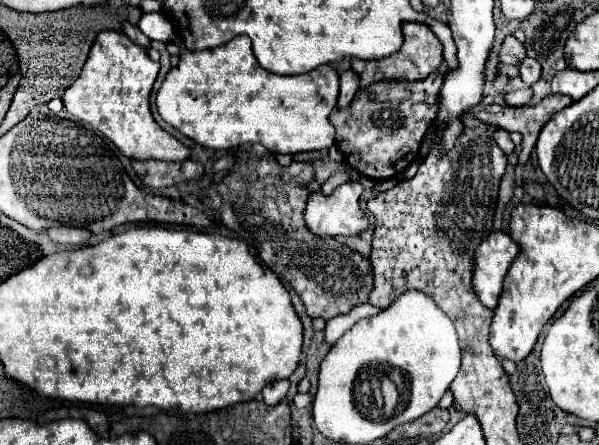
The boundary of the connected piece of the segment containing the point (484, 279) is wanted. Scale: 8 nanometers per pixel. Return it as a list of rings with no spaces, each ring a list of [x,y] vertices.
[[[492,232],[478,248],[474,256],[472,288],[476,298],[494,310],[502,290],[502,280],[518,254],[518,246],[504,232]]]

